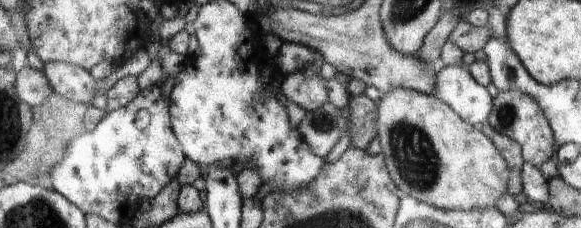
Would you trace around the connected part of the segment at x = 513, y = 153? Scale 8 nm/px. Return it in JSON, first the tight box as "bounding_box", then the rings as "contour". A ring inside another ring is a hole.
{"bounding_box":[479,121,525,195],"contour":[[[485,121],[479,129],[487,131],[487,135],[491,135],[491,139],[495,139],[495,143],[499,143],[498,150],[503,155],[503,160],[505,160],[511,171],[508,193],[511,195],[521,193],[524,189],[524,185],[521,185],[521,167],[525,166],[523,165],[524,157],[521,157],[520,143],[498,132],[494,127],[491,127],[488,121]]]}

